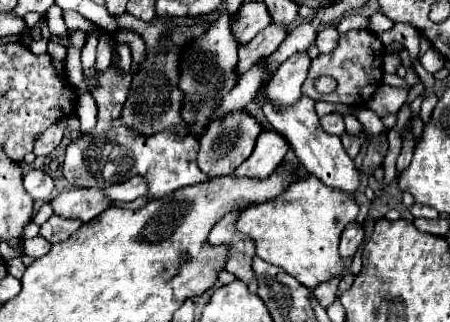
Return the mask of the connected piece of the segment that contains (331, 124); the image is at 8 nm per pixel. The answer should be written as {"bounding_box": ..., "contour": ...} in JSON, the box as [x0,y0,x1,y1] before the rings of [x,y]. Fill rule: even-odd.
{"bounding_box":[320,113,346,137],"contour":[[[330,113],[330,115],[322,117],[320,123],[322,123],[322,127],[324,127],[326,133],[334,133],[334,135],[338,135],[338,137],[342,137],[344,131],[346,131],[344,121],[342,121],[342,115],[338,115],[338,113]]]}

